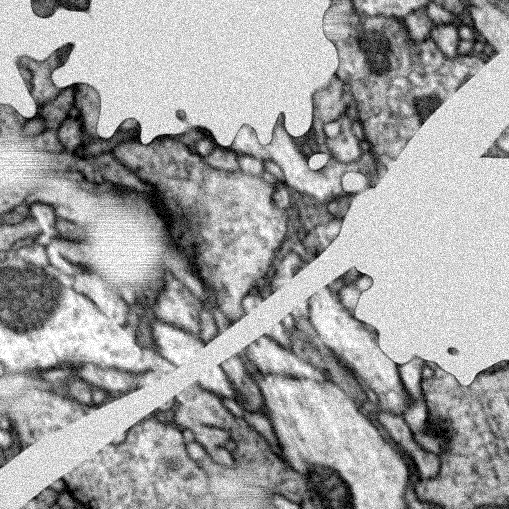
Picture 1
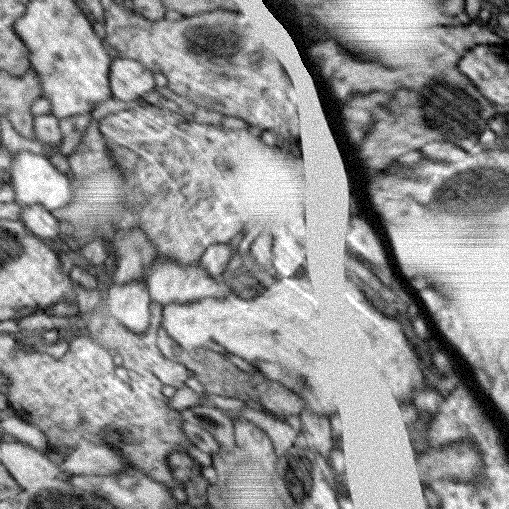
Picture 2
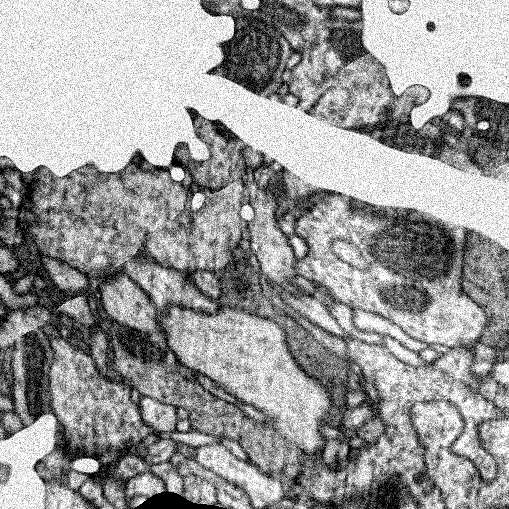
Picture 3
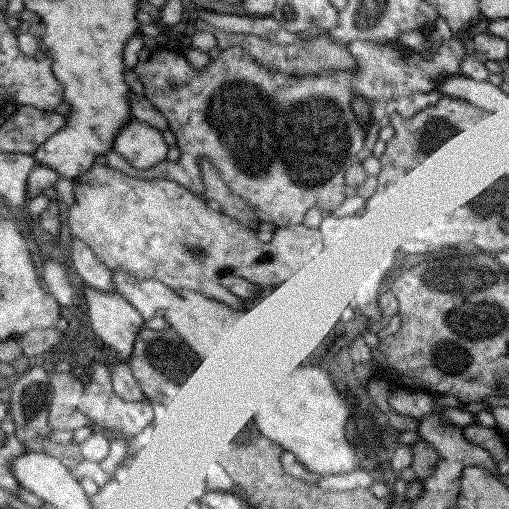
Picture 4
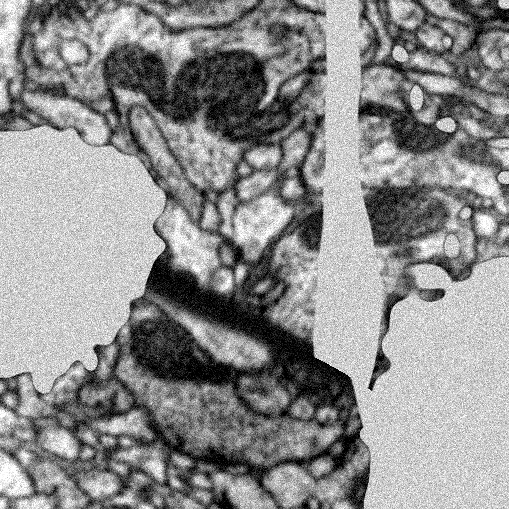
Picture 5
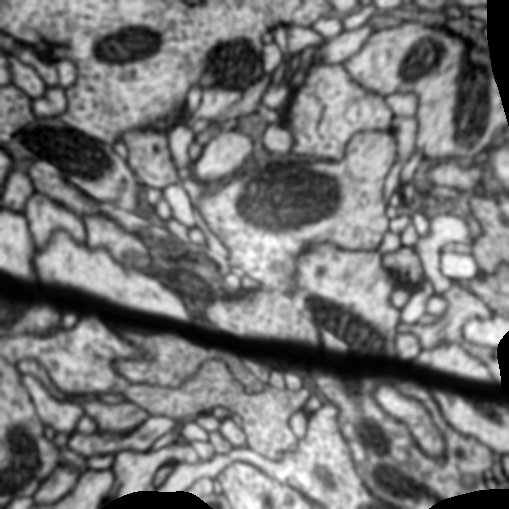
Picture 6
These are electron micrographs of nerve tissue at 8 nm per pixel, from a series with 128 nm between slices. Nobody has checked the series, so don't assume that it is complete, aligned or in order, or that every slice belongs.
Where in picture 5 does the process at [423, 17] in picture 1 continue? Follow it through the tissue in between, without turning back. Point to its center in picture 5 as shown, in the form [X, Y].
[291, 89]

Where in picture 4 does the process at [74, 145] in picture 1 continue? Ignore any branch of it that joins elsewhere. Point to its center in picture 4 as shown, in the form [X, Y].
[43, 177]

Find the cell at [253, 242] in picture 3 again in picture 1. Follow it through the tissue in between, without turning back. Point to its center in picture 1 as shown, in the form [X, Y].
[369, 354]

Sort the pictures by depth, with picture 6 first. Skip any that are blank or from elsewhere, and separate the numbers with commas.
6, 5, 4, 3, 2, 1

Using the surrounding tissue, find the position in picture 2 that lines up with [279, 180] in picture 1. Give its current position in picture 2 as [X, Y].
[273, 135]

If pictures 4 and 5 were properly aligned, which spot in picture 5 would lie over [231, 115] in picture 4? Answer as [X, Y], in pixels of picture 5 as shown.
[126, 75]

